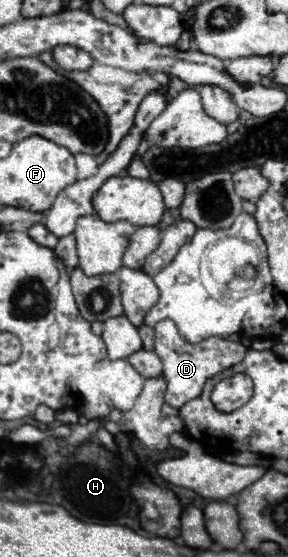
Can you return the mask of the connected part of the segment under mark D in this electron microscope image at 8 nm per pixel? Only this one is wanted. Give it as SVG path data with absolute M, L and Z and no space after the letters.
M160 320L154 326L154 334L156 334L156 340L154 340L156 354L160 356L160 360L164 364L164 380L168 384L166 402L174 408L182 408L186 402L198 398L202 394L204 384L212 376L242 362L244 354L246 354L246 346L242 342L232 342L226 338L206 338L200 344L190 344L180 336L180 332L172 320Z

